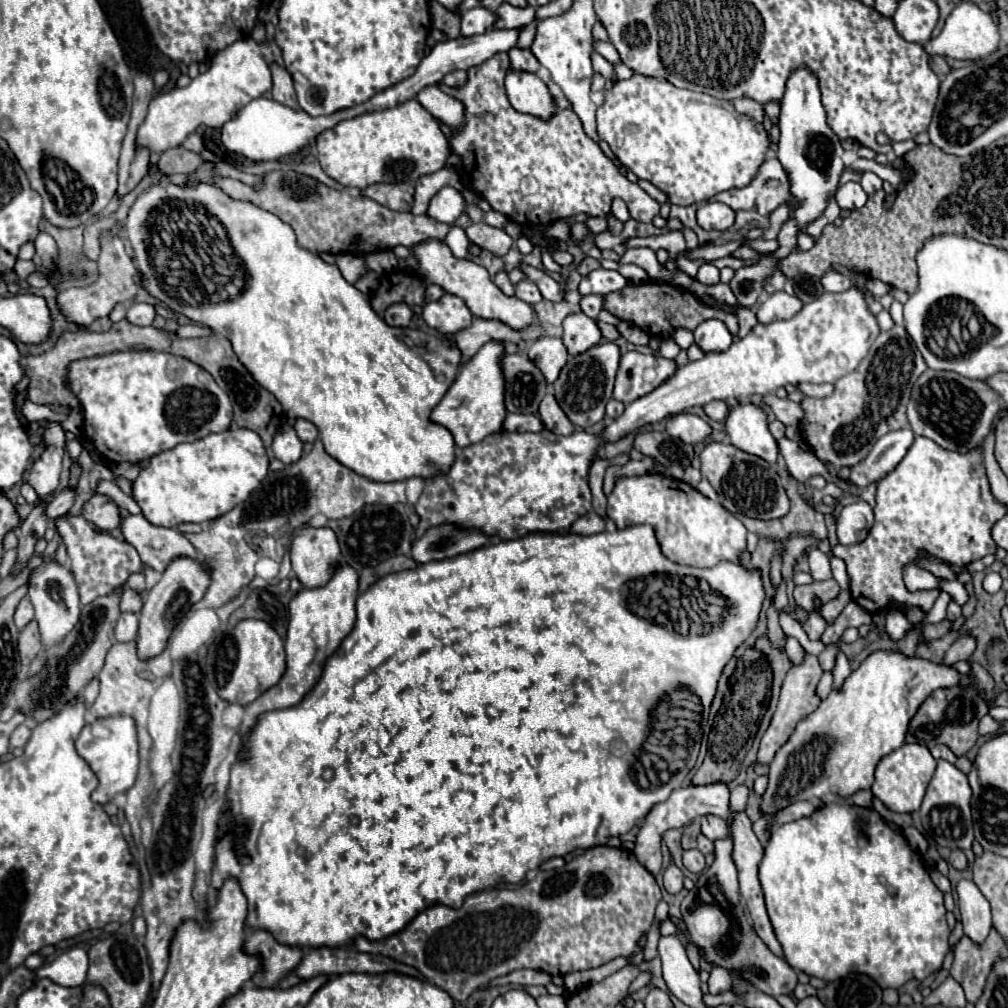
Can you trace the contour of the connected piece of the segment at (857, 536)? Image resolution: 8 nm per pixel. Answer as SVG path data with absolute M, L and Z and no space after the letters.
M855 499L851 505L843 507L841 515L837 517L837 539L843 545L863 541L871 525L873 525L873 507L863 499Z

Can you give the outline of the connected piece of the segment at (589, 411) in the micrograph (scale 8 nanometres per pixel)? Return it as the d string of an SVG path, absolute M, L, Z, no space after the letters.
M605 341L605 343L593 345L585 353L571 357L567 365L561 369L555 381L555 399L559 401L561 409L565 411L565 415L569 417L573 425L587 429L605 419L605 405L613 393L619 359L621 359L621 353L619 353L617 343Z

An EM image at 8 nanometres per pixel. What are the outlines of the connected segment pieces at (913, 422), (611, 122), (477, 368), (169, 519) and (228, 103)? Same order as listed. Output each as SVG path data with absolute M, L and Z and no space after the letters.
M927 369L911 391L907 405L907 419L915 435L931 437L937 445L955 451L967 451L985 441L991 423L1001 407L1003 399L983 381L971 381L951 371Z
M645 75L615 81L613 89L605 93L605 103L597 109L597 133L609 143L611 151L629 171L633 171L639 179L651 181L675 205L703 203L715 193L733 189L735 185L747 185L769 151L763 125L737 113L733 103L719 101L705 93L679 89L669 81Z
M501 341L485 343L467 363L463 363L455 383L449 387L441 403L435 407L431 419L435 423L451 429L457 447L467 447L479 443L491 433L497 433L503 427L505 411L505 377L501 359L505 355L505 345Z
M227 429L221 433L209 433L203 439L193 443L179 443L173 449L161 451L149 459L149 465L139 471L139 477L133 481L133 499L141 507L143 517L161 527L175 527L179 523L203 523L217 519L231 511L237 503L245 501L269 473L269 457L259 435L251 429Z
M247 37L221 49L213 57L209 69L197 75L187 87L175 87L149 101L147 115L137 129L135 149L149 149L151 153L163 153L167 149L181 147L187 135L195 133L199 125L207 125L213 129L223 127L249 101L261 97L265 91L271 89L271 71L269 71L271 61L279 61L283 65L275 41L255 43L251 37Z

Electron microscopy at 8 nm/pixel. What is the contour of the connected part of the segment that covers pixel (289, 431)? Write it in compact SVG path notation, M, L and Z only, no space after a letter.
M283 425L281 431L275 433L275 437L271 441L273 455L279 461L283 461L285 465L299 461L301 449L303 449L303 441L297 437L297 433L295 433L295 429L291 425Z

